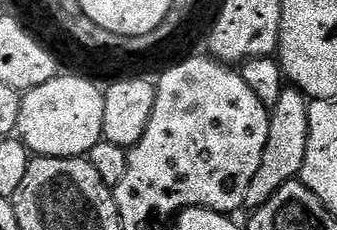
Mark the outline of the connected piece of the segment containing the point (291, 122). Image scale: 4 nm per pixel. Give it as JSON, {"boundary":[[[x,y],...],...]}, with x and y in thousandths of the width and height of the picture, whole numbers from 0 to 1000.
{"boundary":[[[855,370],[840,383],[825,448],[795,504],[801,578],[789,578],[789,652],[777,661],[777,717],[766,717],[754,787],[742,787],[742,822],[730,822],[727,904],[772,900],[792,865],[813,857],[837,804],[869,791],[887,765],[896,700],[908,700],[908,613],[920,596],[917,443],[914,417],[896,409],[881,378]]]}

